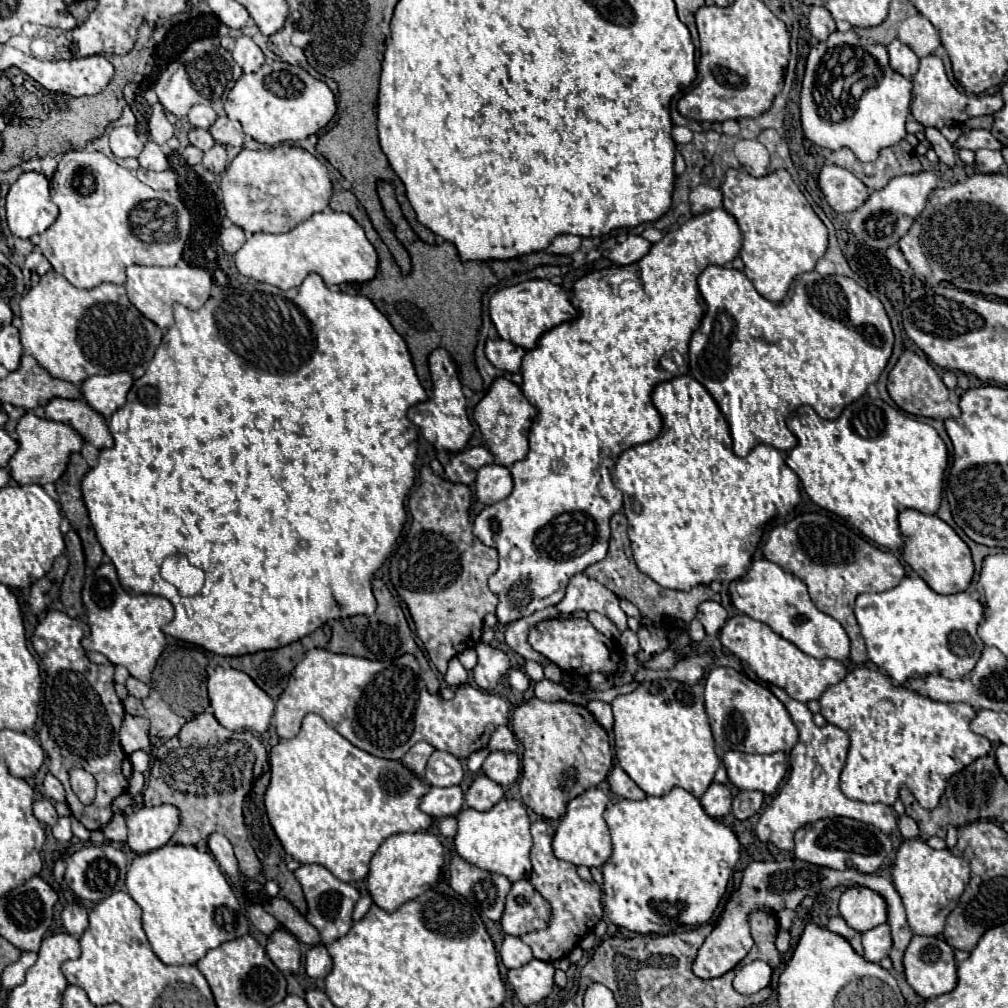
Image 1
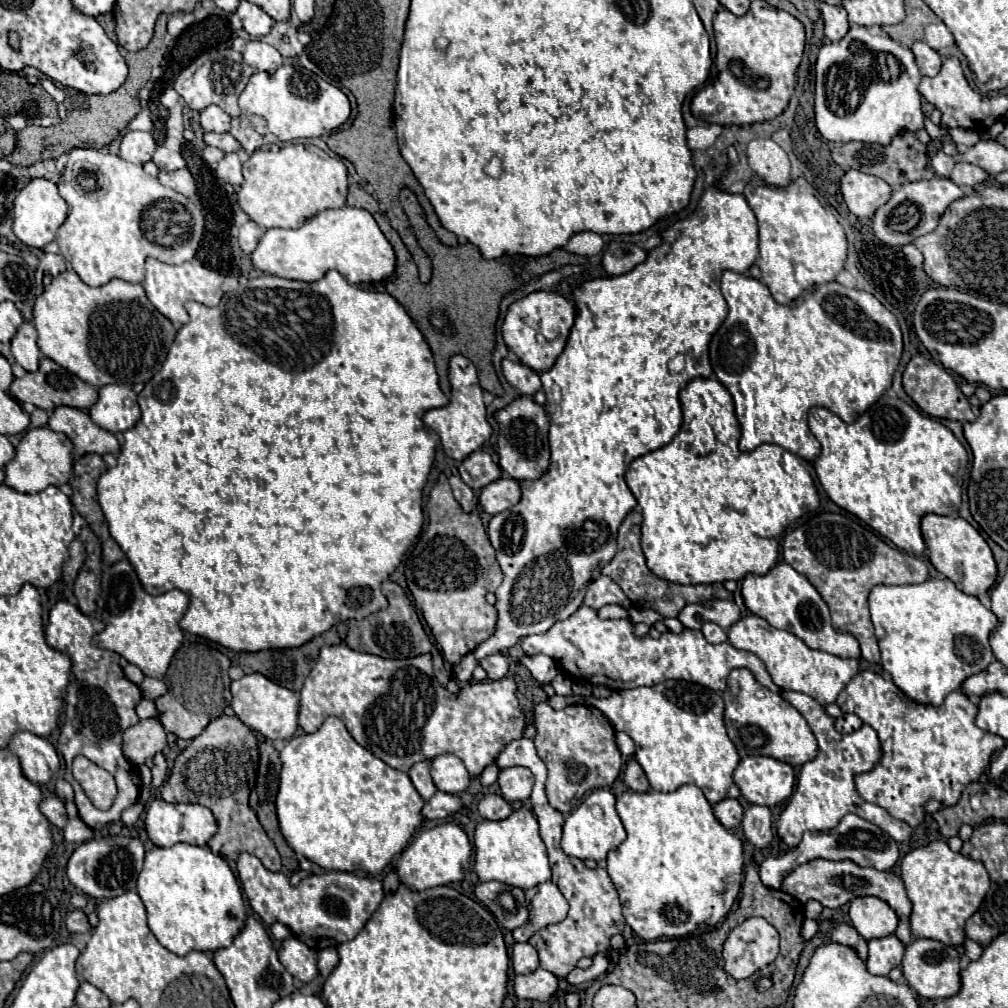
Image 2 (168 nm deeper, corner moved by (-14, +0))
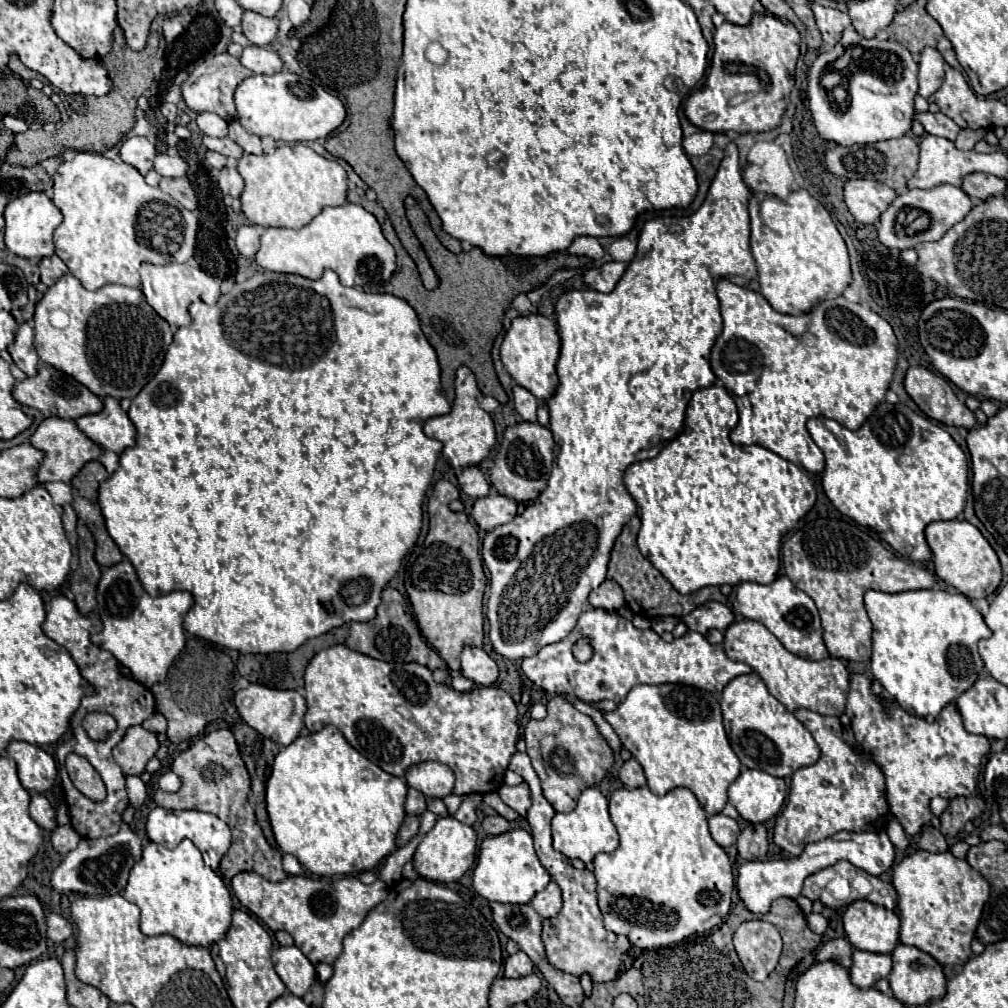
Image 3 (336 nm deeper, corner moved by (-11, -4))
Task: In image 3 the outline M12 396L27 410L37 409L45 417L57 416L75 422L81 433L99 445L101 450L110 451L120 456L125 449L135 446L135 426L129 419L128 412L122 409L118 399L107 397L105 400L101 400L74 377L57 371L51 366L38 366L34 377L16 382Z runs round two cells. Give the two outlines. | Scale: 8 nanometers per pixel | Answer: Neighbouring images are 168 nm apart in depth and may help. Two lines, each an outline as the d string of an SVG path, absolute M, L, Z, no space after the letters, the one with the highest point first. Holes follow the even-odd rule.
M38 366L34 377L25 378L21 382L16 382L12 396L15 401L21 403L27 410L37 409L44 416L57 416L61 419L75 422L78 417L100 413L103 410L104 400L91 393L88 387L79 383L71 375L57 371L51 366Z
M107 397L100 413L78 417L75 425L101 450L120 456L125 449L135 446L136 429L119 402L118 399Z

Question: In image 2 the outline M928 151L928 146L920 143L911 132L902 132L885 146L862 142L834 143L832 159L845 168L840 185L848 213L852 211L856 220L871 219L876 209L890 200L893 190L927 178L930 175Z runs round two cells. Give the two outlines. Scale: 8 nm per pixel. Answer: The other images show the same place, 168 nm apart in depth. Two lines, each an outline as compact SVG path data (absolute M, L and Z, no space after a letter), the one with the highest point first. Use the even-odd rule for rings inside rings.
M902 132L892 138L889 145L880 146L862 142L834 143L831 148L832 159L845 170L856 169L886 181L893 190L901 185L920 181L930 175L928 146L918 141L916 134Z
M856 169L845 170L840 185L847 211L852 211L856 220L871 219L876 209L890 200L893 192L886 181Z

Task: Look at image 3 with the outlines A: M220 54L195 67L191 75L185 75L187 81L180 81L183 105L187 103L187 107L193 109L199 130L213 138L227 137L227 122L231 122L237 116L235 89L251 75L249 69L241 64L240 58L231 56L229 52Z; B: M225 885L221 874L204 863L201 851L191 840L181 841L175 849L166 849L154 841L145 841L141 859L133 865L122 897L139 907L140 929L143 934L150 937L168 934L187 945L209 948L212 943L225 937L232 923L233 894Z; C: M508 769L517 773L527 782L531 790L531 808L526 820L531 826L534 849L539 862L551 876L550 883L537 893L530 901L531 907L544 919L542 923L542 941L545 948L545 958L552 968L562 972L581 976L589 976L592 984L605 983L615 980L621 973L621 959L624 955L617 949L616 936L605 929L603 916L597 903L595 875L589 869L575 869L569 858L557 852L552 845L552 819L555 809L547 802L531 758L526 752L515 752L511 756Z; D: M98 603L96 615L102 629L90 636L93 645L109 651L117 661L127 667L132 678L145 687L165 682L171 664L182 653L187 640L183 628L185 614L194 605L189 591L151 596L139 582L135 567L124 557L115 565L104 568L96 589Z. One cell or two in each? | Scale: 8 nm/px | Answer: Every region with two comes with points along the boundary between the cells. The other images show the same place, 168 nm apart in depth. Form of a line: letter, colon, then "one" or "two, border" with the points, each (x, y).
A: two, border (195, 115), (198, 112), (211, 111), (216, 112), (227, 121)
B: one
C: two, border (551, 880), (561, 891), (562, 904), (553, 916), (544, 920)
D: one

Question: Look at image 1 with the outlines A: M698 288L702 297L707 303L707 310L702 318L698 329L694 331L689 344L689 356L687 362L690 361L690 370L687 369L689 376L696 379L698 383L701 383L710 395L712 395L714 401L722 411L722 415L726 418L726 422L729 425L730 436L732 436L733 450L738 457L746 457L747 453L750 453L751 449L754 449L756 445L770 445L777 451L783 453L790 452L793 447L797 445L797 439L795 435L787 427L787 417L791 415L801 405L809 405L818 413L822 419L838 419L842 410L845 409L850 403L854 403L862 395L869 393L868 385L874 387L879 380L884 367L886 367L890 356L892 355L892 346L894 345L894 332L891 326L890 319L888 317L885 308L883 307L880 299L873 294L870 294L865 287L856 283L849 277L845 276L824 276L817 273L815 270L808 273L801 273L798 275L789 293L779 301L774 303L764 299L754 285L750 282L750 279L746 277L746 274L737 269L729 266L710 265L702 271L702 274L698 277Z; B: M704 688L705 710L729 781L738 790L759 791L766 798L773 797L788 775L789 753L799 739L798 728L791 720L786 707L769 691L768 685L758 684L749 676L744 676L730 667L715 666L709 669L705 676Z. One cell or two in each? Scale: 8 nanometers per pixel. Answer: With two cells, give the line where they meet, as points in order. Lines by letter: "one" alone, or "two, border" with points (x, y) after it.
A: one
B: two, border (721, 753), (727, 750), (740, 750), (743, 752), (760, 753), (782, 751), (788, 754)

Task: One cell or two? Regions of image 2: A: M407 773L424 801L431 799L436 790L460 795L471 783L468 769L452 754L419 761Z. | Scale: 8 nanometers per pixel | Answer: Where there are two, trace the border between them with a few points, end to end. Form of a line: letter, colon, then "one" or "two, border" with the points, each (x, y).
A: two, border (432, 759), (430, 773), (433, 784), (437, 789)

